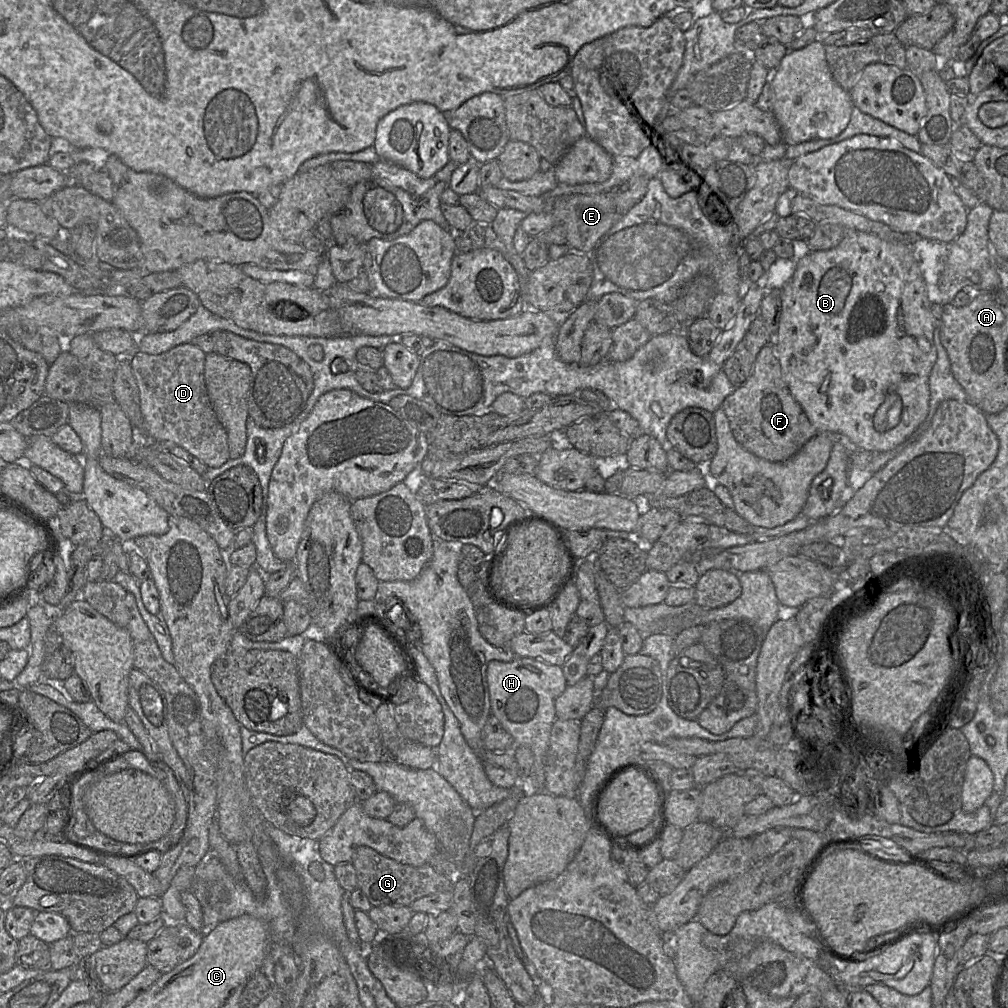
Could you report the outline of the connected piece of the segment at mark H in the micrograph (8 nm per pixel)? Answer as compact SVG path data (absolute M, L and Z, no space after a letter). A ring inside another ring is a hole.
M515 657L511 662L491 660L486 670L491 714L512 736L515 746L527 746L533 753L532 771L520 780L524 792L544 791L545 756L551 728L556 720L555 700L564 692L567 682L561 666L529 657Z

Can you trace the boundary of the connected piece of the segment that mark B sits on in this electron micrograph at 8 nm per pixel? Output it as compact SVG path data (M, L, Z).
M846 230L845 238L836 247L824 251L809 251L803 255L781 292L782 314L773 345L781 365L782 377L813 426L819 432L836 433L852 447L872 453L892 450L906 441L928 415L929 376L937 359L933 341L932 304L928 300L926 284L911 245L888 242L871 233Z

